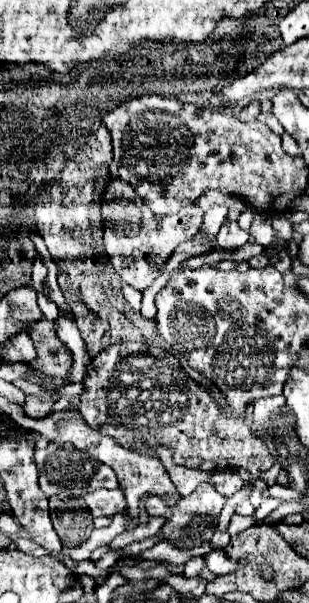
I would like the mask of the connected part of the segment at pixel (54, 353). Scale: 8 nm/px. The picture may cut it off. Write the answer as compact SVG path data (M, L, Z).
M40 320L36 324L28 326L28 332L34 340L34 346L38 350L38 358L32 362L32 366L46 374L52 376L54 382L46 382L46 388L60 388L64 384L64 378L70 370L72 364L72 356L66 350L66 346L58 340L58 336L54 334L54 322L48 320Z

